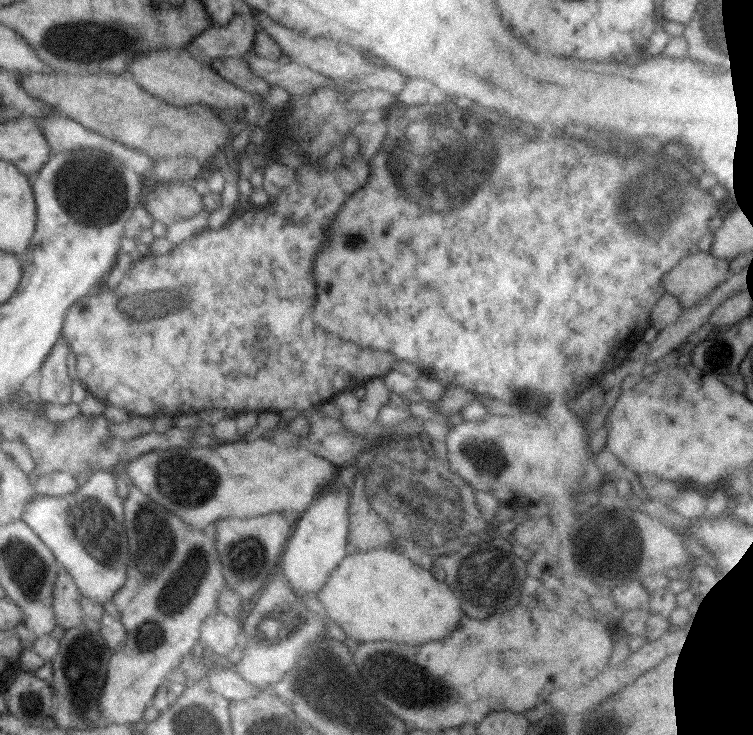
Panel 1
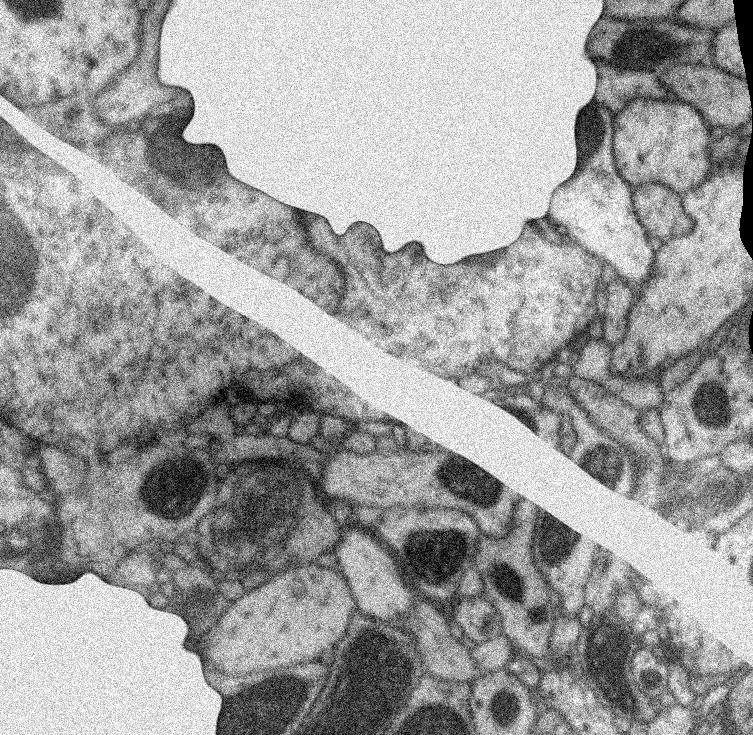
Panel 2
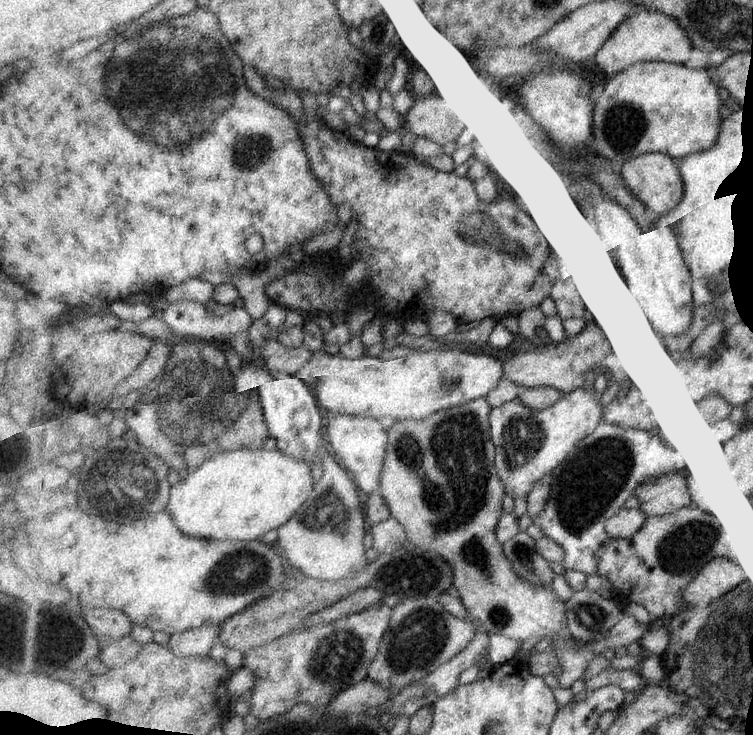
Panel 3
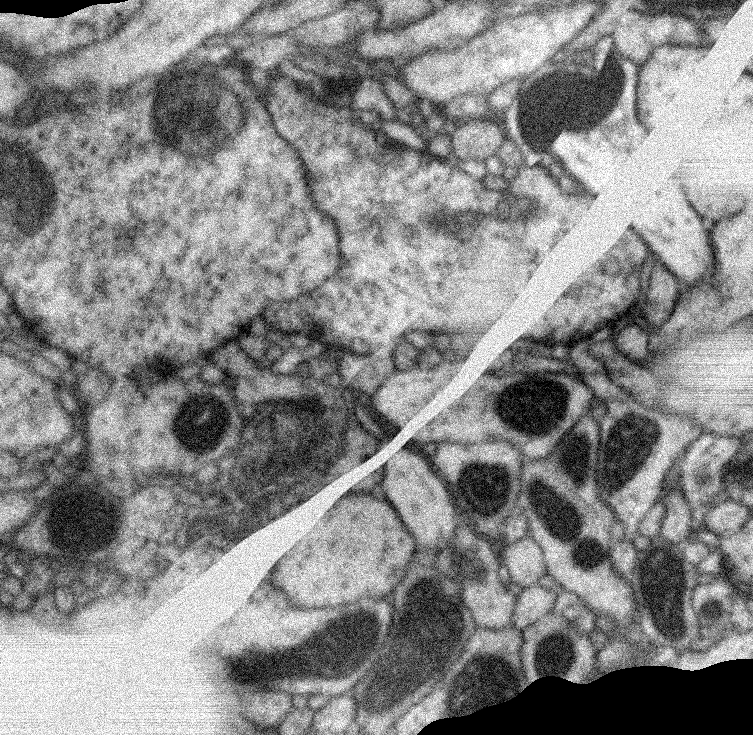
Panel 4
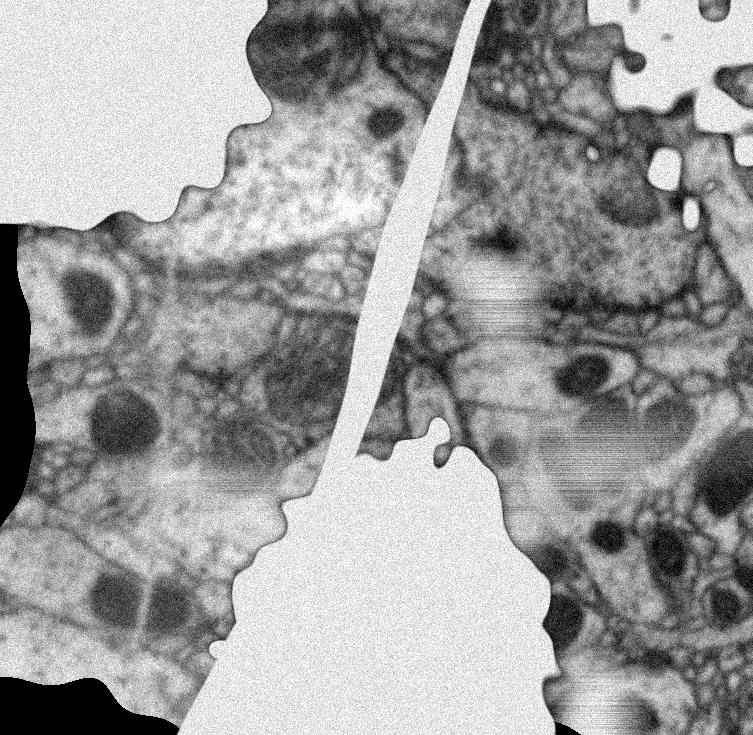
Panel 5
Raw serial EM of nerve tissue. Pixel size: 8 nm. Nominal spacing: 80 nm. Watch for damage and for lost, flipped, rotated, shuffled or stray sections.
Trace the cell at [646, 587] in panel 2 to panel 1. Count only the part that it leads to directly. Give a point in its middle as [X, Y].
[0, 614]

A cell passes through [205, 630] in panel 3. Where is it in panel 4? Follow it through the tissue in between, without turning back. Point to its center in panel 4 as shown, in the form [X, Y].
[336, 720]

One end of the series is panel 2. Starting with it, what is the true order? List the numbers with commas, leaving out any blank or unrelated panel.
2, 4, 1, 5, 3

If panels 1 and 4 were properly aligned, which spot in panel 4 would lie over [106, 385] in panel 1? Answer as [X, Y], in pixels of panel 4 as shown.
[611, 306]

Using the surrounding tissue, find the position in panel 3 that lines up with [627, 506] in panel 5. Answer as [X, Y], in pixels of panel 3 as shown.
[485, 518]

